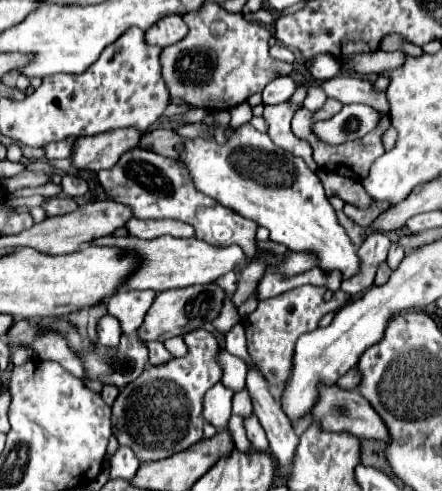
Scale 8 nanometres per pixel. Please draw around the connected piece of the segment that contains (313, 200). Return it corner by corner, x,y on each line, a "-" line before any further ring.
251,124
237,128
225,144
217,144
215,140
187,140
179,160
189,168
199,192
265,226
273,242
285,244
289,250
313,252
319,258
319,268
327,272
341,270
343,278
359,272
357,250
337,222
319,176
307,168
303,158
277,148
267,134
257,132

